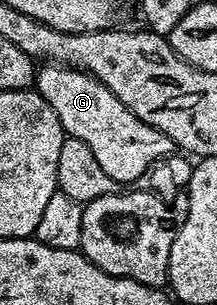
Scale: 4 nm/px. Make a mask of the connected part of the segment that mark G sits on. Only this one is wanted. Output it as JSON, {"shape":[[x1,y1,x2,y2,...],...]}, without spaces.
{"shape":[[57,64,39,65,36,70,36,89,44,96,44,100,48,100,52,112,56,112,63,131,69,137,84,140,84,144,88,144,88,149,92,151,92,156,96,156,96,164,100,164,100,168,104,168,104,172,108,172,108,176,116,184,134,182,137,178,139,181,151,166,175,153,176,147,172,139,164,136,164,132,144,124,144,120,135,116,123,102,116,100,116,96,112,96,112,92,104,88,100,80,84,70,73,70,70,66]]}

